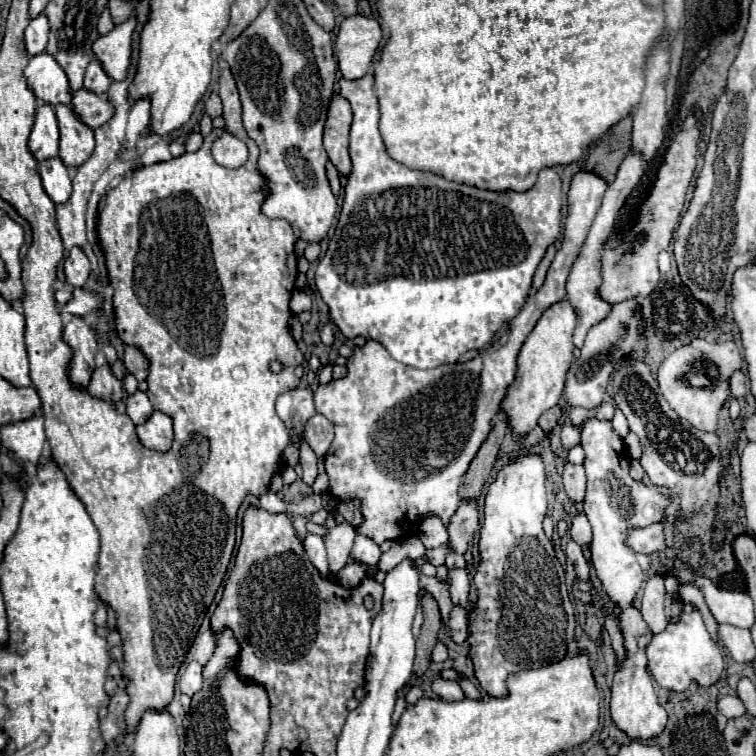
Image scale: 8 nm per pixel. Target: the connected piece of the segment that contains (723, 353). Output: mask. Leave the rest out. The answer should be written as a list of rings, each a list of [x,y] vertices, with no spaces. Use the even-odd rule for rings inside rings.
[[[693,340],[687,346],[681,346],[671,356],[667,356],[657,372],[659,388],[669,406],[687,420],[693,428],[703,432],[715,432],[719,406],[731,396],[729,394],[729,376],[741,368],[741,352],[735,342],[711,344],[707,340]]]

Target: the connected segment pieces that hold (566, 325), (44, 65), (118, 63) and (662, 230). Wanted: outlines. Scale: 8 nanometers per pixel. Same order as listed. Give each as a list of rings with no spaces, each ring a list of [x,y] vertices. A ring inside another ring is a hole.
[[[569,300],[555,302],[549,306],[541,318],[537,320],[535,328],[527,336],[519,358],[517,358],[517,376],[515,382],[509,386],[507,398],[503,400],[501,408],[507,414],[507,422],[515,432],[515,438],[525,436],[531,428],[537,426],[539,416],[549,410],[551,406],[559,404],[565,386],[565,374],[573,362],[573,330],[577,326],[577,314]]]
[[[47,52],[29,58],[25,78],[35,96],[43,102],[51,102],[51,106],[57,106],[59,102],[71,102],[73,98],[73,90],[69,86],[65,70]]]
[[[131,16],[127,22],[115,26],[109,34],[101,36],[93,46],[95,56],[103,62],[103,68],[117,82],[127,78],[127,70],[131,64],[131,40],[133,40],[135,26],[137,26],[137,18]]]
[[[689,116],[685,120],[683,130],[673,138],[665,154],[665,162],[659,168],[659,174],[649,198],[641,204],[637,222],[633,224],[631,230],[615,234],[607,240],[607,254],[603,254],[603,298],[607,298],[607,302],[617,304],[637,294],[647,296],[659,284],[657,254],[661,250],[667,250],[673,238],[673,230],[679,224],[683,204],[685,204],[685,194],[687,194],[693,170],[695,170],[695,162],[697,162],[697,142],[699,142],[701,130],[703,128],[697,126],[695,116]]]

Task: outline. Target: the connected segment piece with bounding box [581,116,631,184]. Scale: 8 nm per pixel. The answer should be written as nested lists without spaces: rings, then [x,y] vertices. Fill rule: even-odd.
[[[631,116],[623,118],[619,124],[615,124],[601,140],[599,146],[595,146],[587,160],[583,162],[583,172],[595,172],[605,182],[613,182],[619,164],[631,150]]]

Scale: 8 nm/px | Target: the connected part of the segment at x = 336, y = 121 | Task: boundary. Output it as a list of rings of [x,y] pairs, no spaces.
[[[333,96],[327,124],[323,134],[323,144],[329,160],[335,164],[341,176],[351,174],[351,158],[349,158],[349,128],[351,128],[351,106],[345,98]]]

